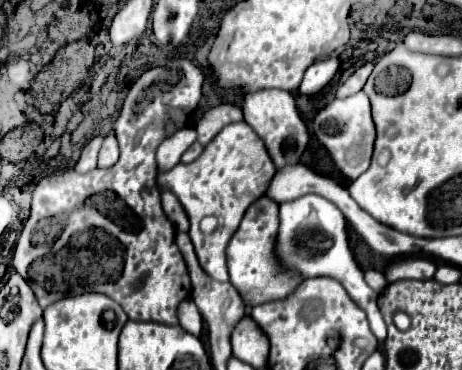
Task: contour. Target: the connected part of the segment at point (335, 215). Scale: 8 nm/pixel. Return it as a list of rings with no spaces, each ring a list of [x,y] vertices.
[[[306,194],[296,200],[280,204],[280,232],[278,232],[278,254],[288,268],[296,268],[304,278],[330,276],[342,282],[350,298],[368,314],[368,322],[378,340],[386,338],[386,324],[378,310],[378,294],[366,284],[364,270],[358,266],[352,248],[348,244],[346,220],[342,212],[322,196]]]

